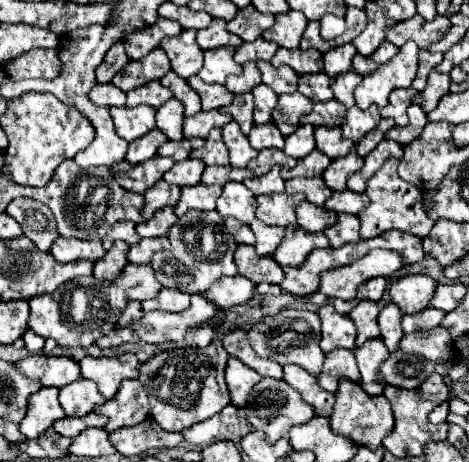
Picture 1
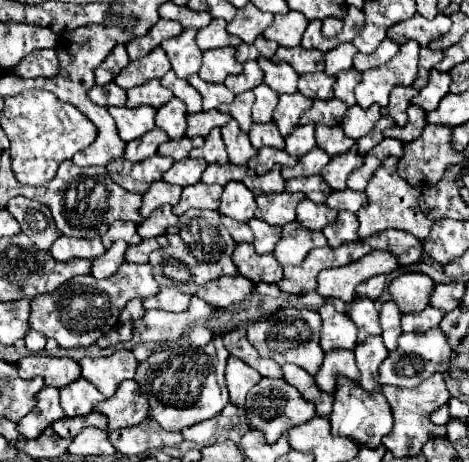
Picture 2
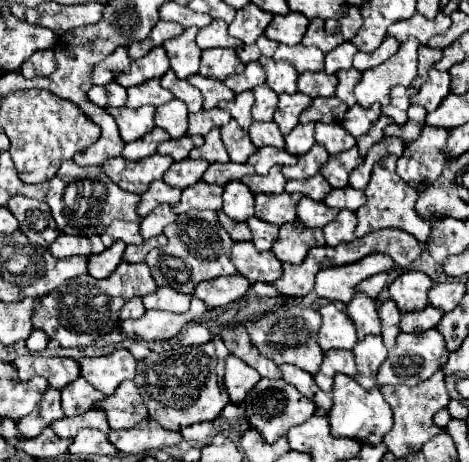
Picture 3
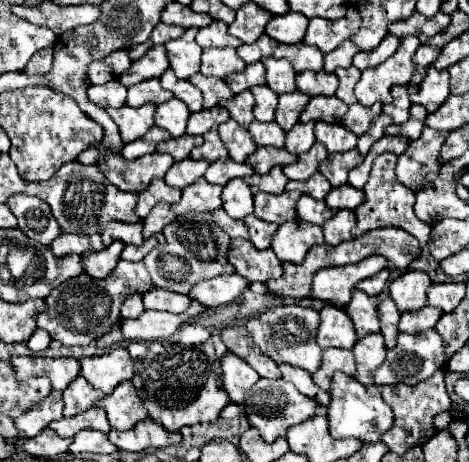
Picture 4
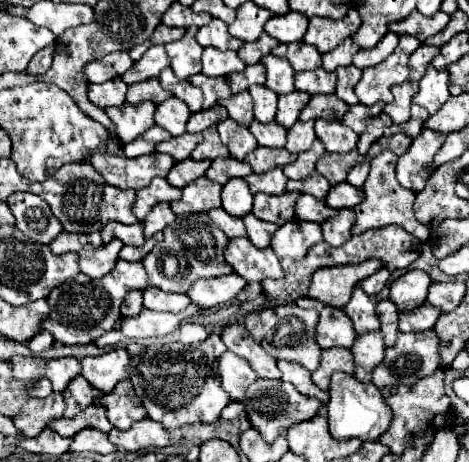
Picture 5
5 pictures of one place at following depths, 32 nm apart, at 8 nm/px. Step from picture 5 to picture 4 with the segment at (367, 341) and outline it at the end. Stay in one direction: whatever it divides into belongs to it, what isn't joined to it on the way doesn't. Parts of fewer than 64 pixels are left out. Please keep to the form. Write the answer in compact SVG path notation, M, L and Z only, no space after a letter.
M368 334L352 348L356 358L356 380L364 386L374 386L374 372L386 360L386 346L380 334Z

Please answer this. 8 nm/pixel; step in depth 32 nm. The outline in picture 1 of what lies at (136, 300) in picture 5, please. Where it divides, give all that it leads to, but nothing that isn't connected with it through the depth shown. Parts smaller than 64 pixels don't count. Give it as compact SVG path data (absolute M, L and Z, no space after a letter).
M132 302L132 304L128 304L128 308L122 312L122 316L120 316L120 320L118 320L116 326L118 326L118 328L126 328L126 326L138 322L142 316L144 316L144 310L142 310L140 302Z

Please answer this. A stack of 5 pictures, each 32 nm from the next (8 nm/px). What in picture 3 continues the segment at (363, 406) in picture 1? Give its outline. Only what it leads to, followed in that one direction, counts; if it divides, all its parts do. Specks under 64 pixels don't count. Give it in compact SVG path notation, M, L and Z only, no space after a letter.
M336 376L332 394L334 394L334 406L332 406L332 410L328 412L332 436L354 438L354 440L358 440L358 442L376 446L376 444L382 442L384 434L390 432L390 428L392 428L392 410L390 410L388 402L384 400L380 388L364 390L364 388L360 388L360 384L358 384L356 380L352 380L350 376Z

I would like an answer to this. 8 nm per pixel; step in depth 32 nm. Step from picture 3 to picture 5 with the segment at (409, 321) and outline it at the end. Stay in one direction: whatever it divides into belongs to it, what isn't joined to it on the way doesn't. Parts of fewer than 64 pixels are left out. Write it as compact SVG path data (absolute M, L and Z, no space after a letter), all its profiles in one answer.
M424 304L412 312L400 312L400 332L422 332L434 328L440 314L440 308L430 304Z

